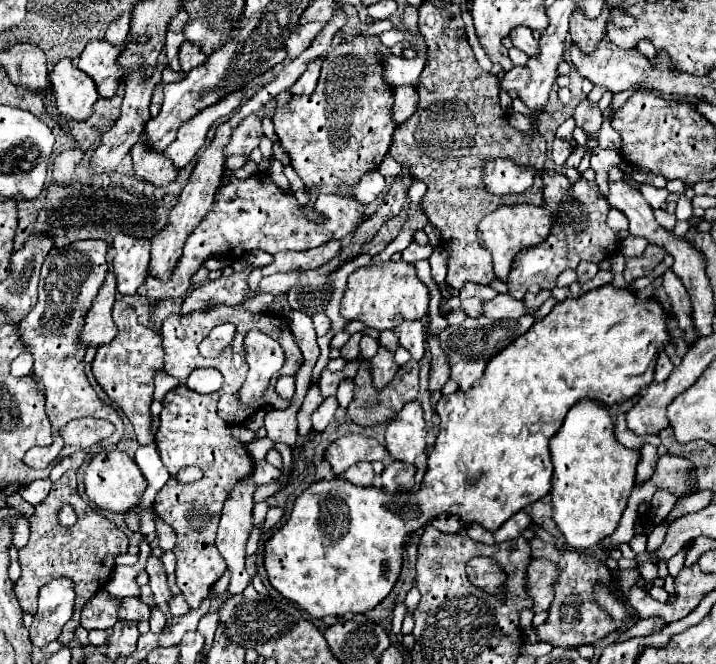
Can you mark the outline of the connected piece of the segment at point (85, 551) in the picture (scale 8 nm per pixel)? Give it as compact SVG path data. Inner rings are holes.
M69 470L67 474L63 474L63 478L53 482L53 488L51 488L47 500L41 502L39 506L35 506L35 514L29 520L29 528L31 528L29 542L19 552L19 564L21 564L23 574L15 584L15 596L25 612L35 614L41 586L45 586L47 582L51 582L55 578L73 580L75 594L77 594L75 606L73 606L73 616L67 622L67 626L63 626L63 632L57 638L57 642L61 642L63 646L69 646L75 638L75 630L81 624L79 610L91 596L95 596L105 586L105 582L109 580L109 576L115 568L115 556L127 554L127 546L129 546L127 534L123 530L119 530L113 522L109 522L105 516L93 512L93 508L77 494L77 472L75 470ZM65 504L69 504L77 514L77 522L69 528L61 526L59 518L57 518Z

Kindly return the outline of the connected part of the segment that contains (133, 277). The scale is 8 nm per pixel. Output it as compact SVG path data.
M119 234L113 240L113 248L113 272L117 276L117 292L123 296L133 296L147 278L151 242L141 242L139 238Z

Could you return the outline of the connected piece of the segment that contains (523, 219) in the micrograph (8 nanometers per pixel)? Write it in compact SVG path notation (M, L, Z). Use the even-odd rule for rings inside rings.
M531 204L501 206L495 212L491 212L489 216L485 216L479 224L479 240L481 240L481 246L491 252L495 278L505 282L511 272L511 264L513 264L515 256L525 248L533 248L533 246L539 246L541 242L545 242L545 238L549 236L549 230L551 230L551 214L549 214L549 210L545 210L541 206L531 206Z

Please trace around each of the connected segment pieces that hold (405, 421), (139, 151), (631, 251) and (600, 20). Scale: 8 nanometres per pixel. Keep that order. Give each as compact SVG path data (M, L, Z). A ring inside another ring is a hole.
M407 402L403 410L389 422L385 446L393 460L413 462L425 450L425 420L419 402Z
M135 144L131 150L133 158L133 170L137 178L153 184L153 186L169 186L177 178L175 166L163 158L163 154L147 154L145 146Z
M629 236L621 242L621 254L627 258L627 256L641 256L643 250L647 248L647 238L639 238L639 236Z
M603 6L601 14L597 18L587 18L583 14L581 8L577 8L571 14L571 40L583 50L583 52L591 52L595 48L595 44L599 44L605 36L605 22L609 18L609 6Z

